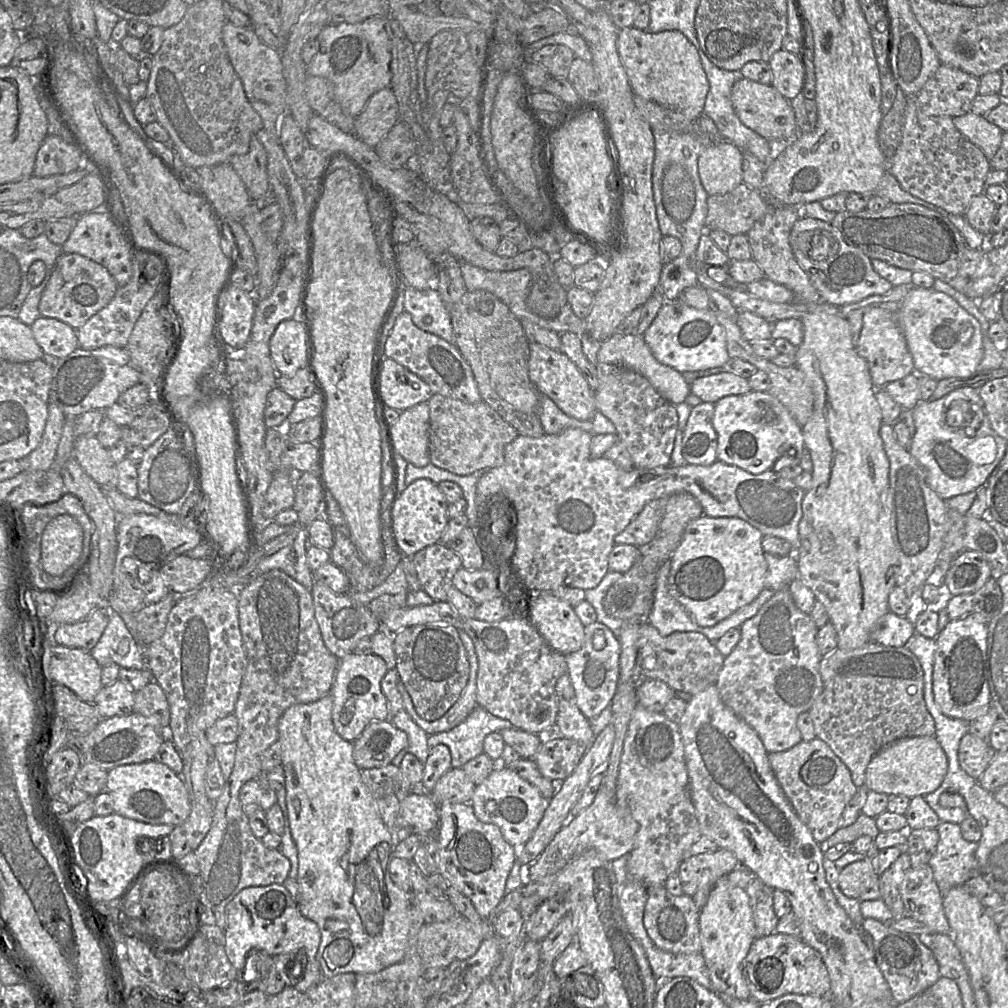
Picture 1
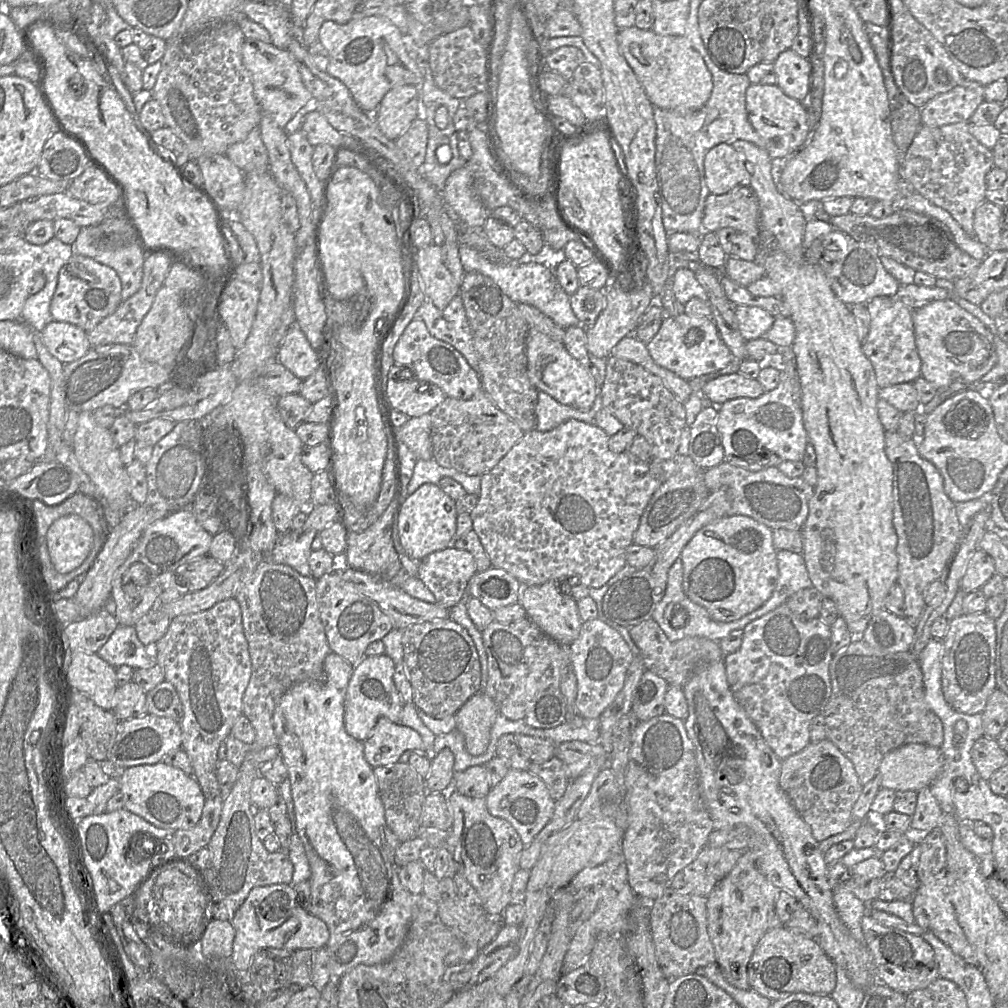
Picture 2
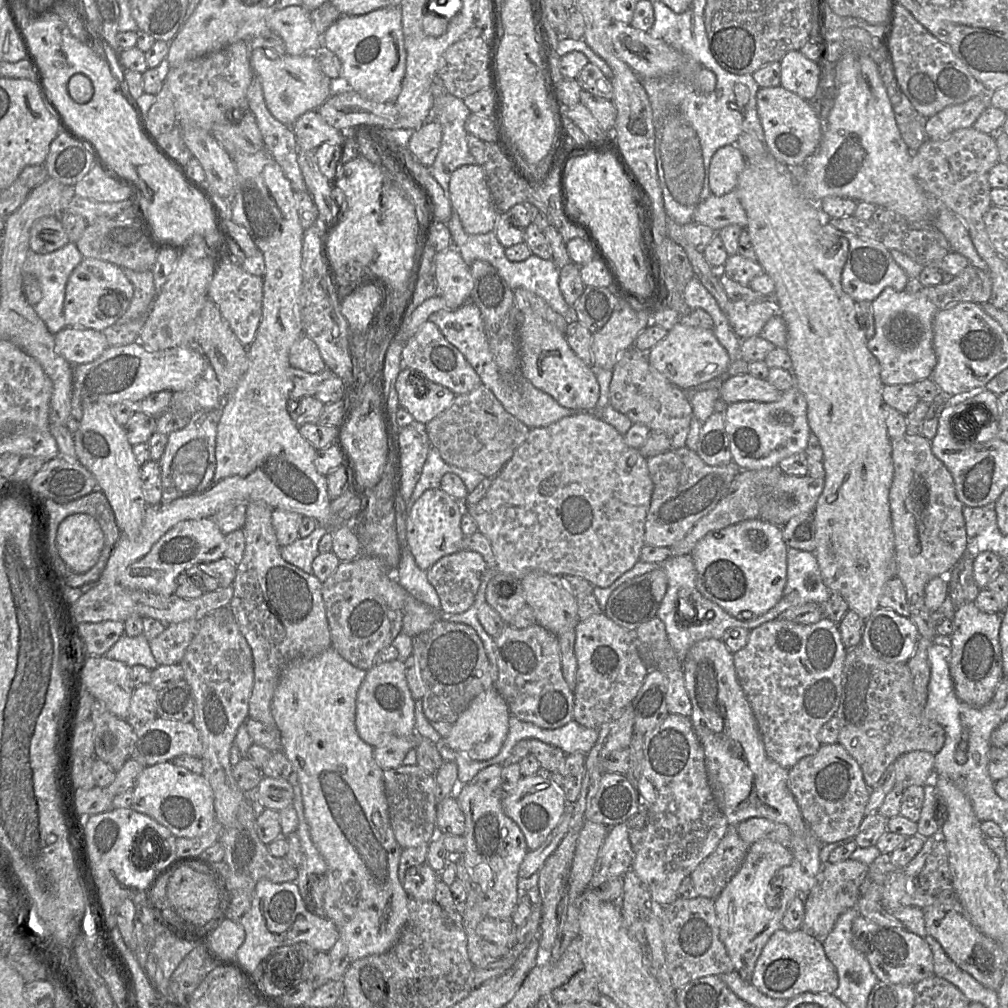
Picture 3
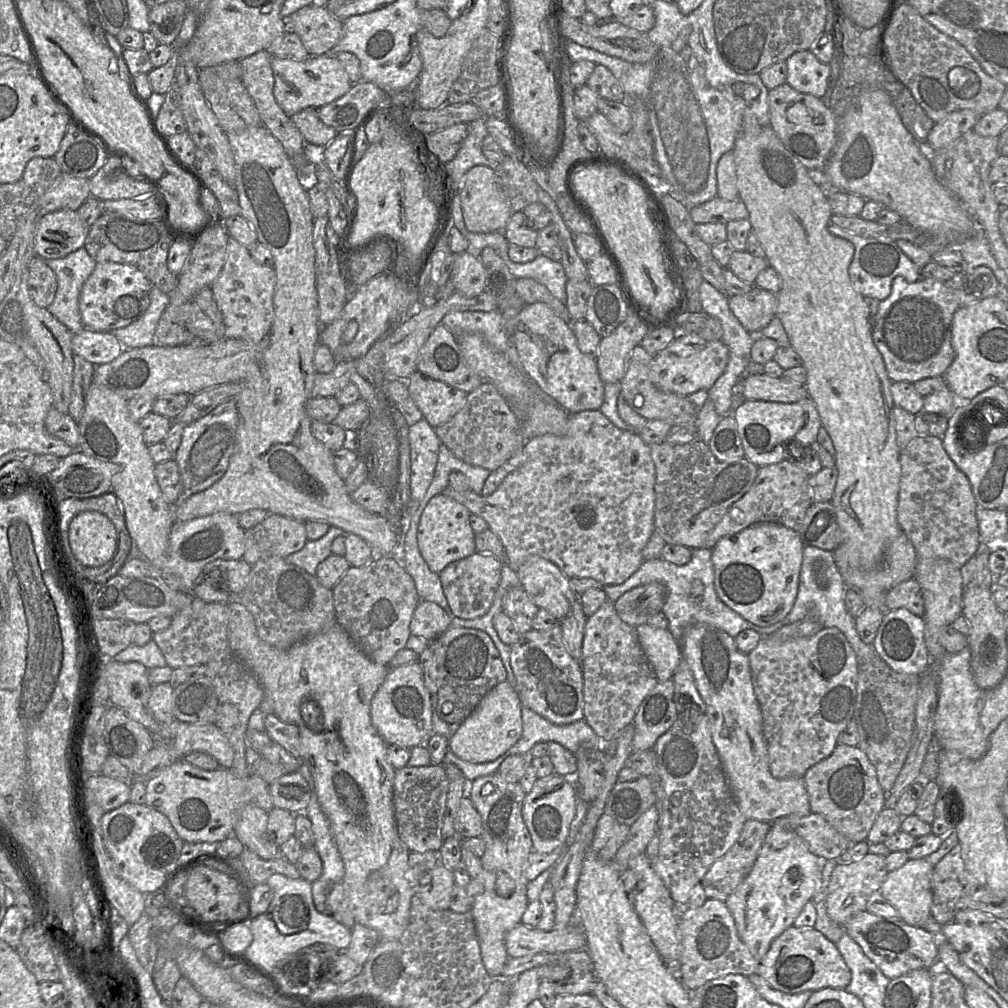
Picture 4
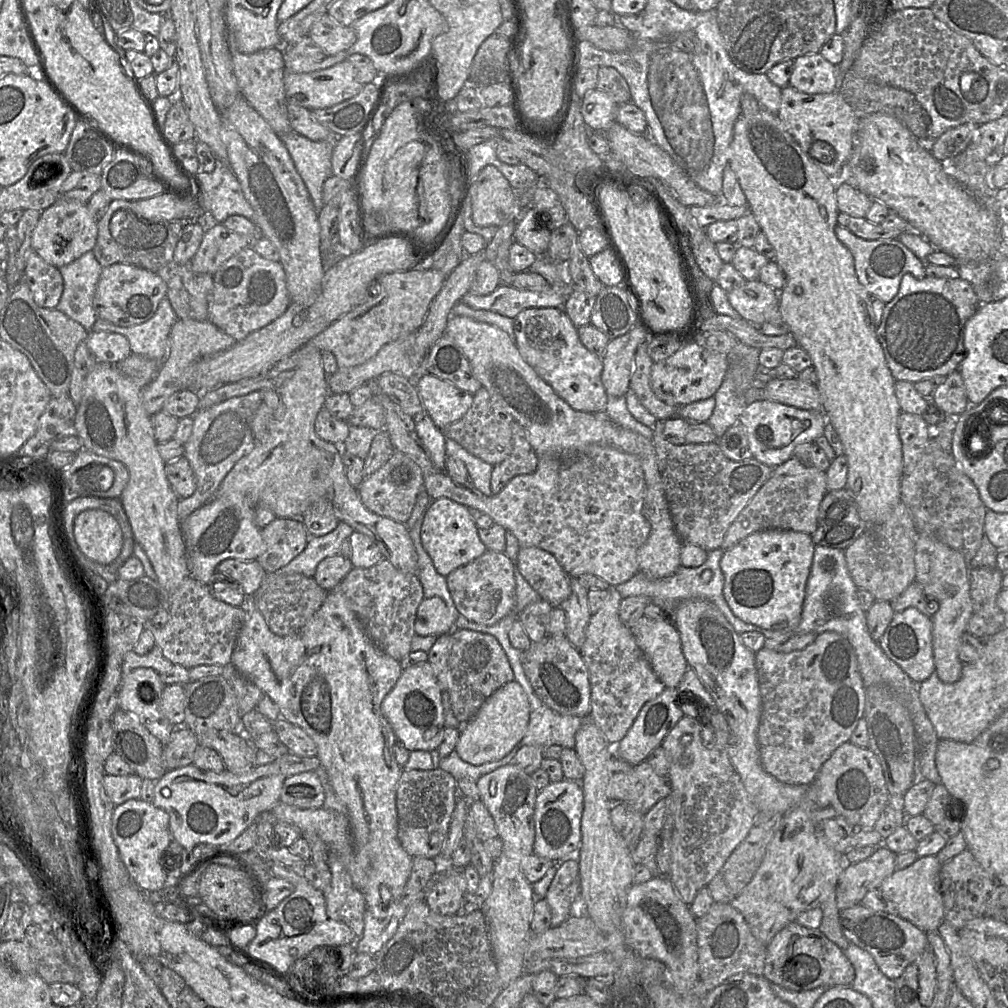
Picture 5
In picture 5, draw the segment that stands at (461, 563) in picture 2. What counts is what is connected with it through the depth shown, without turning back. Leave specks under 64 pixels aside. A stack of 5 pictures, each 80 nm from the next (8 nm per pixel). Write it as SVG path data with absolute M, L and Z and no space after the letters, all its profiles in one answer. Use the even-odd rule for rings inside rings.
M487 550L445 578L456 609L472 622L493 625L515 611L514 563L504 553Z

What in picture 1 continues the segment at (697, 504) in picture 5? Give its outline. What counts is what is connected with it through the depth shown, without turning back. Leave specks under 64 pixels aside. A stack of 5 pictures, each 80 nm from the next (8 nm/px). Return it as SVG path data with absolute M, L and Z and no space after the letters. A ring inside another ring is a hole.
M663 496L650 500L629 525L615 537L615 544L641 547L649 543L658 530L668 498L669 496Z

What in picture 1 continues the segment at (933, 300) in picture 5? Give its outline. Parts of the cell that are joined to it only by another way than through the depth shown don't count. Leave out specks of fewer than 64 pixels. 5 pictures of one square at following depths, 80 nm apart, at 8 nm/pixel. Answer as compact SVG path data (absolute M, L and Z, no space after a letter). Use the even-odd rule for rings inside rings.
M876 307L866 310L863 315L862 329L855 349L867 362L875 388L884 388L888 383L900 380L915 371L906 339L896 321L897 311Z

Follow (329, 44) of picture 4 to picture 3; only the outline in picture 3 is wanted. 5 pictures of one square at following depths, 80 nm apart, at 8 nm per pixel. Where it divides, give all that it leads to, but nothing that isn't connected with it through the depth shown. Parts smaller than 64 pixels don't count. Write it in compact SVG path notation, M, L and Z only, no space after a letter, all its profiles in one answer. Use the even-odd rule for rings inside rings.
M302 5L277 9L267 19L269 29L279 35L289 55L302 55L322 45L322 35L315 29L310 11Z

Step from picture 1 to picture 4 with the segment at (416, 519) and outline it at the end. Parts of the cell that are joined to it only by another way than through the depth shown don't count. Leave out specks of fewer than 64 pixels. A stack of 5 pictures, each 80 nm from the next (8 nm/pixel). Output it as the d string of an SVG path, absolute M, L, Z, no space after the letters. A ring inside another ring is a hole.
M443 493L428 501L420 517L417 543L422 557L432 571L439 573L451 562L476 553L475 533L469 520L469 510Z

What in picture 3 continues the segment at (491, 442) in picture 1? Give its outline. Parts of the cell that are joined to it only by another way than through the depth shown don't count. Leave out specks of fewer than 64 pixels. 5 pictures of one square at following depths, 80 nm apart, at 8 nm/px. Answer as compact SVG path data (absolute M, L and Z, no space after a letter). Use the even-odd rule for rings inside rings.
M481 384L470 393L456 395L449 408L426 424L426 431L432 447L439 450L446 463L495 477L526 440L530 428L508 413L492 391Z

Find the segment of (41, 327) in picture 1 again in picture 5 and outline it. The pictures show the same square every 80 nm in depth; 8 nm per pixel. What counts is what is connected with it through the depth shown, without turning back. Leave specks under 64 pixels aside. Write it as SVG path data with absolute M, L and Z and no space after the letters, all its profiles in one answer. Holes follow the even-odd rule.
M89 332L84 341L98 362L116 365L132 354L129 341L123 335L110 332Z

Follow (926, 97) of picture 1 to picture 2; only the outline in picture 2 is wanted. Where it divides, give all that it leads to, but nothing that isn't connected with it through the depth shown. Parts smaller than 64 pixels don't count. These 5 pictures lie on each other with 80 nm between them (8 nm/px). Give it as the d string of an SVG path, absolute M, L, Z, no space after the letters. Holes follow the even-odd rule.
M964 80L950 91L935 96L920 109L922 125L941 127L968 122L984 100L984 86Z

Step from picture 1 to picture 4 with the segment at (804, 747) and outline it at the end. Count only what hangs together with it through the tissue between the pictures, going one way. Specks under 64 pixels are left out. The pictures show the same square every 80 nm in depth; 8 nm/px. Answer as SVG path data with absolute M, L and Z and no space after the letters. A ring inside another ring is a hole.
M837 745L830 756L810 767L802 777L810 812L821 815L832 827L854 843L865 841L877 816L886 806L886 792L880 786L876 769L858 747Z

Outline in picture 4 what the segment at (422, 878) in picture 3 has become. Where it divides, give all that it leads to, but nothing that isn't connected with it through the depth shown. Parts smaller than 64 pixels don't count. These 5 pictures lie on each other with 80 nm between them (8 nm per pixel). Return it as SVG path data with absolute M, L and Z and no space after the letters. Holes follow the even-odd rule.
M438 865L431 870L430 882L420 886L415 894L427 907L433 910L448 910L451 891L454 886L452 870Z

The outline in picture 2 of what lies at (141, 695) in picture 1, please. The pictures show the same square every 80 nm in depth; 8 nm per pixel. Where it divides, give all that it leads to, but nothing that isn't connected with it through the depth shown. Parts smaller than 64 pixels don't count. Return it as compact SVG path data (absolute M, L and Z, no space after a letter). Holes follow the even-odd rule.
M168 681L159 683L146 692L148 714L181 721L184 715L183 705L174 685Z

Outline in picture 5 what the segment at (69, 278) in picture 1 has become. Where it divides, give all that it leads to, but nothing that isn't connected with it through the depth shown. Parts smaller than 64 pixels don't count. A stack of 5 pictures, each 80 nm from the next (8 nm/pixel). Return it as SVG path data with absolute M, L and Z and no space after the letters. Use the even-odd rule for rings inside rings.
M112 264L102 267L93 305L99 319L116 326L130 327L150 320L166 295L167 285L157 274L136 266Z

